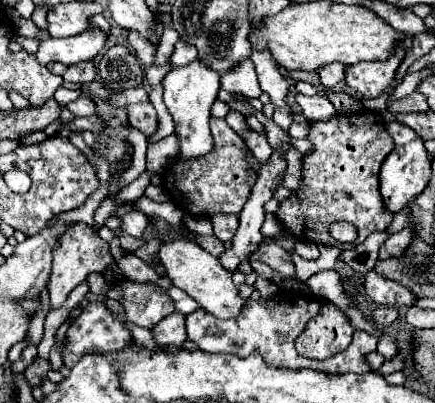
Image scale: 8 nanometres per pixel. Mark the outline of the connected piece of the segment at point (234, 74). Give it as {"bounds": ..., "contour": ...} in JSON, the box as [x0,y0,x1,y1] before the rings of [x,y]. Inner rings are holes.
{"bounds":[220,61,262,99],"contour":[[[244,61],[240,63],[240,67],[236,67],[236,71],[230,71],[228,75],[224,75],[220,79],[220,87],[228,93],[242,93],[248,99],[256,99],[262,95],[252,61]]]}

